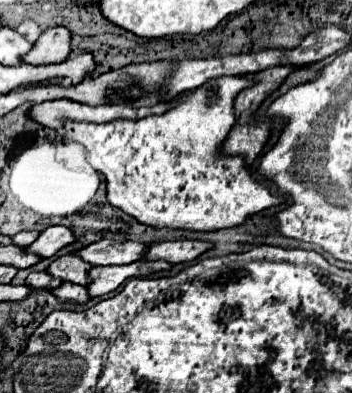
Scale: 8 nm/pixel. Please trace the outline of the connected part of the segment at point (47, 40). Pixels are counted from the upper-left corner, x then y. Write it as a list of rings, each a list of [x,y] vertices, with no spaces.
[[[64,26],[46,28],[34,42],[34,48],[26,54],[26,62],[32,66],[58,64],[70,54],[70,32]]]

